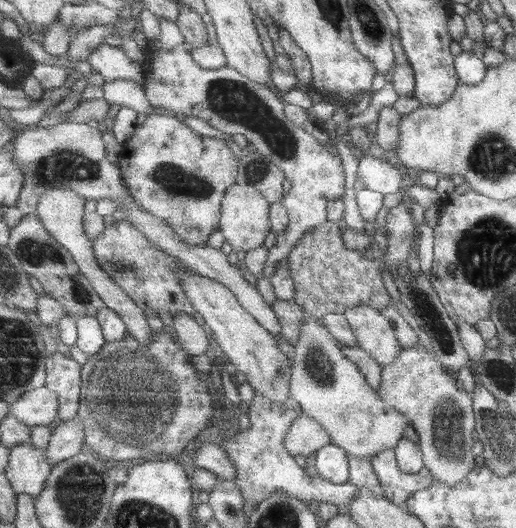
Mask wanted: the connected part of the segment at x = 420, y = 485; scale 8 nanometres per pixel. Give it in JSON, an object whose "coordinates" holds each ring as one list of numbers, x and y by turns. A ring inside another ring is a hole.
{"coordinates":[[385,449,369,458,381,487,381,496,392,504,402,507,406,499,414,492,430,486,433,477,423,467,414,474,402,472,397,466,393,451]]}

